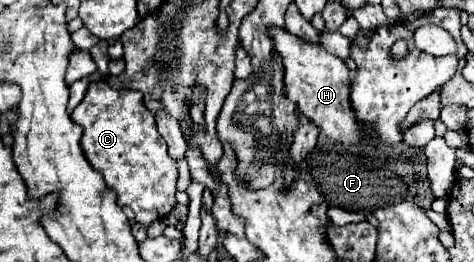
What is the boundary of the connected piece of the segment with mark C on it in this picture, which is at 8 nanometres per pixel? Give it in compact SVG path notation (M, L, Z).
M105 79L93 81L71 119L83 127L81 149L87 161L101 171L107 187L117 193L117 203L133 209L137 223L149 227L177 205L177 165L169 157L167 143L157 133L155 117L143 105L139 91L113 89Z

